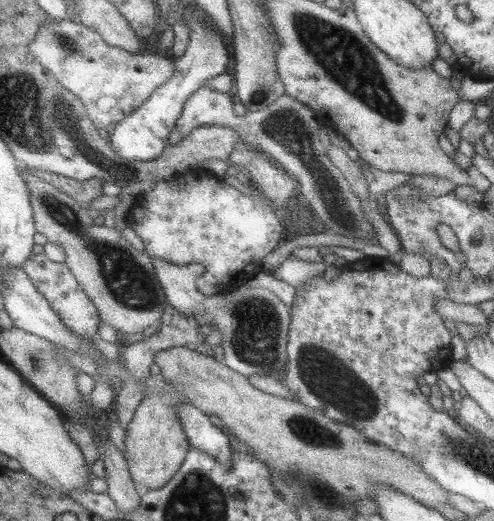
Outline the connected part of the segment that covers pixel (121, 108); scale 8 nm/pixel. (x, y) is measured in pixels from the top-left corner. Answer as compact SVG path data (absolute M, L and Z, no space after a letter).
M47 16L36 38L31 41L30 53L57 78L57 82L77 95L85 104L89 118L98 128L110 130L124 116L137 110L158 86L169 81L175 69L171 55L132 53L111 46L92 28L69 19L55 20Z

